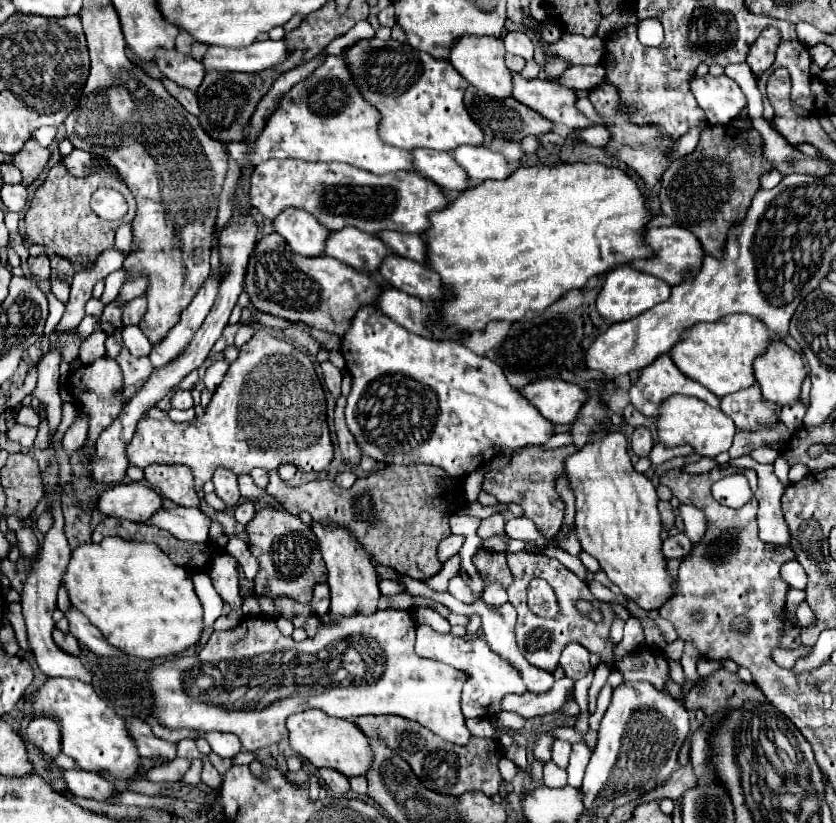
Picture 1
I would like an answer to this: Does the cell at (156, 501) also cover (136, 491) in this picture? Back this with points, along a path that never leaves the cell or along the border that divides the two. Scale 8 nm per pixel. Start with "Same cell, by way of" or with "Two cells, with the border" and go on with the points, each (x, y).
Same cell, by way of (147, 497)

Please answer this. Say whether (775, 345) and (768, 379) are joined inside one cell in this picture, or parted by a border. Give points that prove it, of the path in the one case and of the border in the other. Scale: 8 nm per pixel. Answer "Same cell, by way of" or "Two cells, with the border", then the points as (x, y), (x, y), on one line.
Same cell, by way of (769, 362)

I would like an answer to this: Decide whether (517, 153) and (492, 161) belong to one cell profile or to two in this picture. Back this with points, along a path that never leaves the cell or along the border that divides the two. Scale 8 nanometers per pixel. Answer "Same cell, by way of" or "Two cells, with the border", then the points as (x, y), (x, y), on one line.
Two cells, with the border (484, 145), (487, 148), (494, 150), (495, 152), (500, 152), (507, 159), (508, 163), (515, 165)

